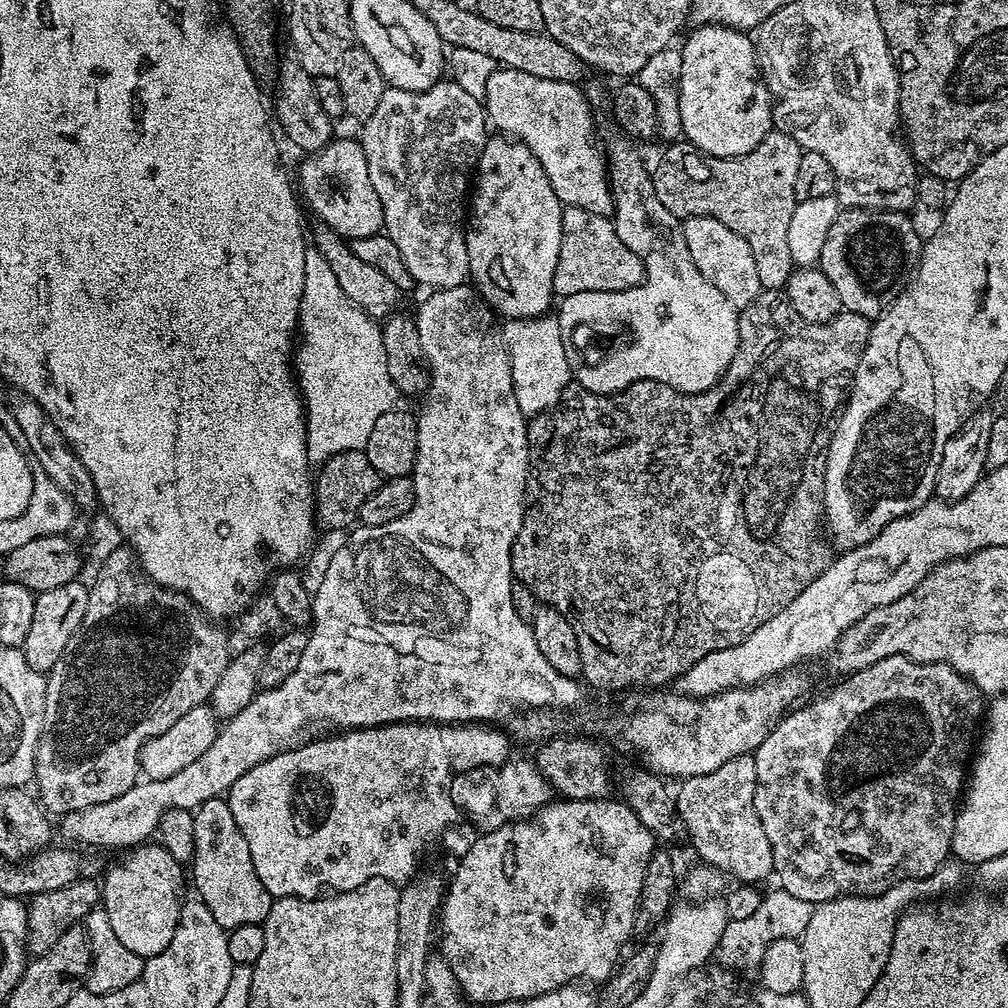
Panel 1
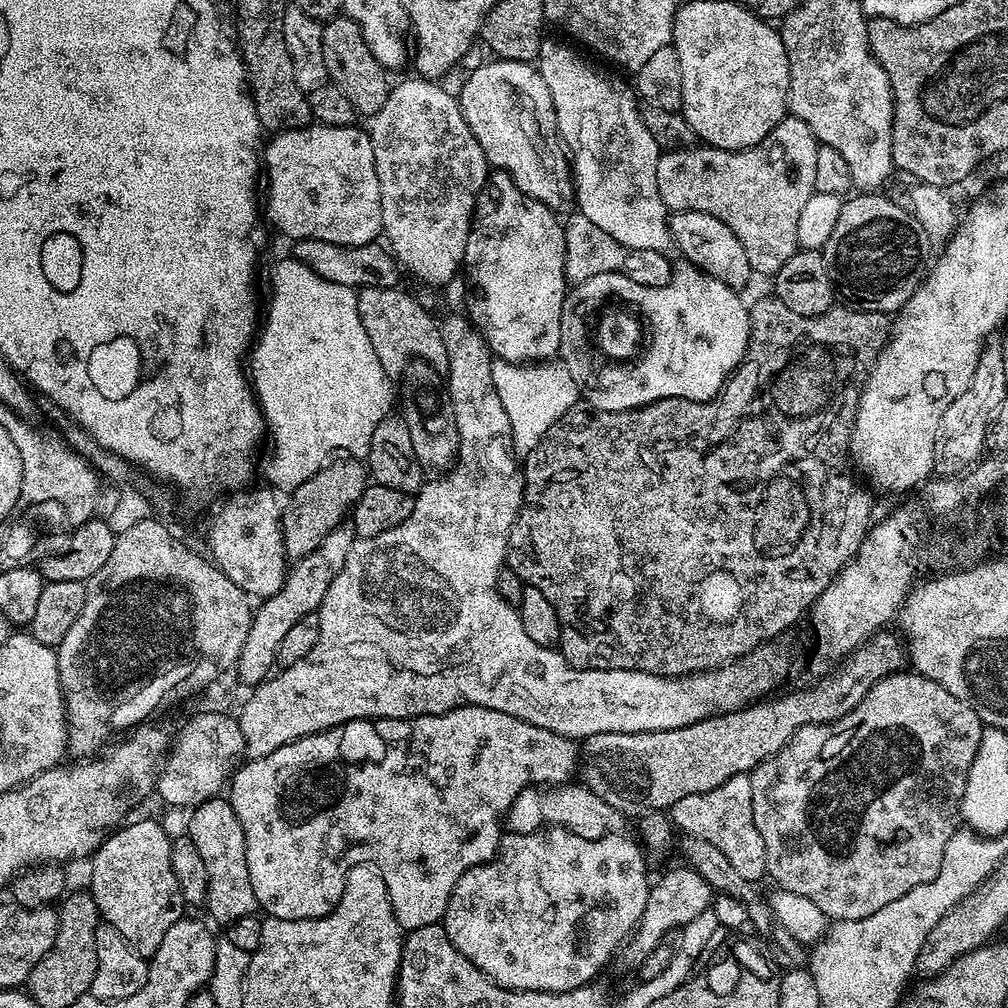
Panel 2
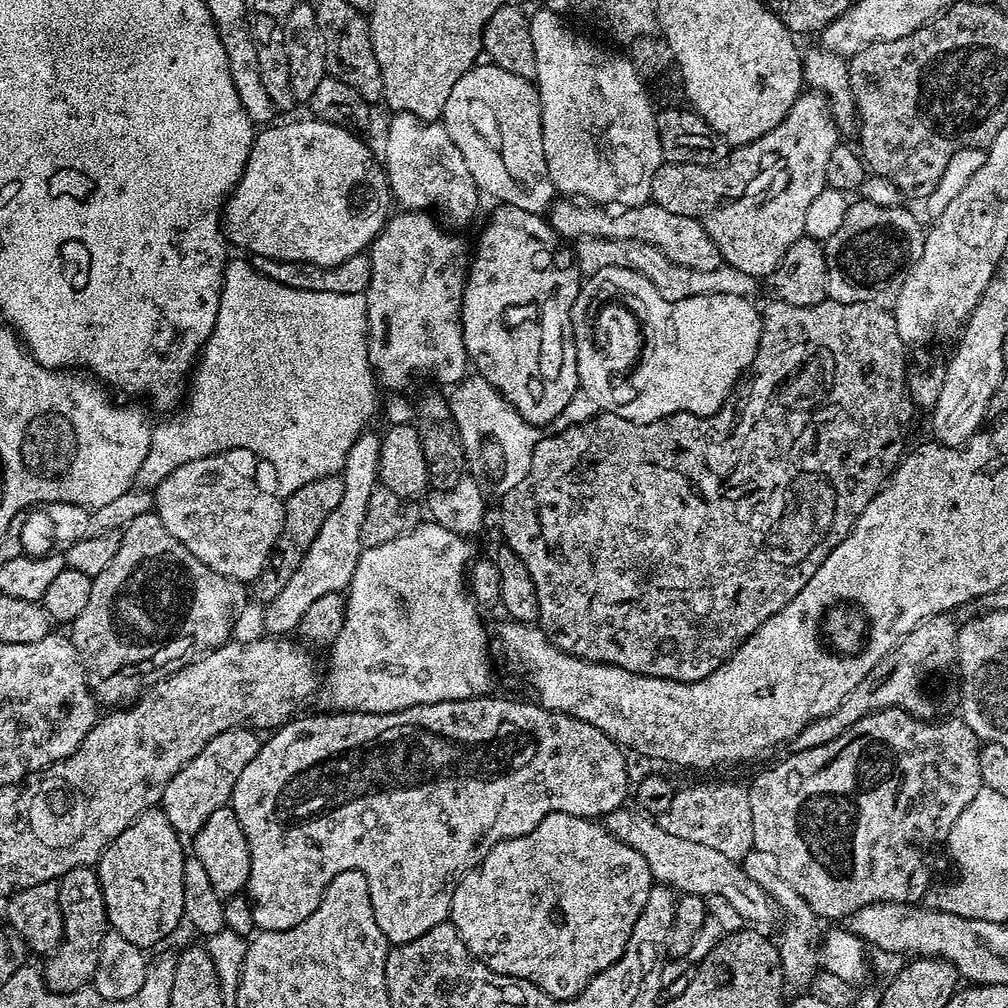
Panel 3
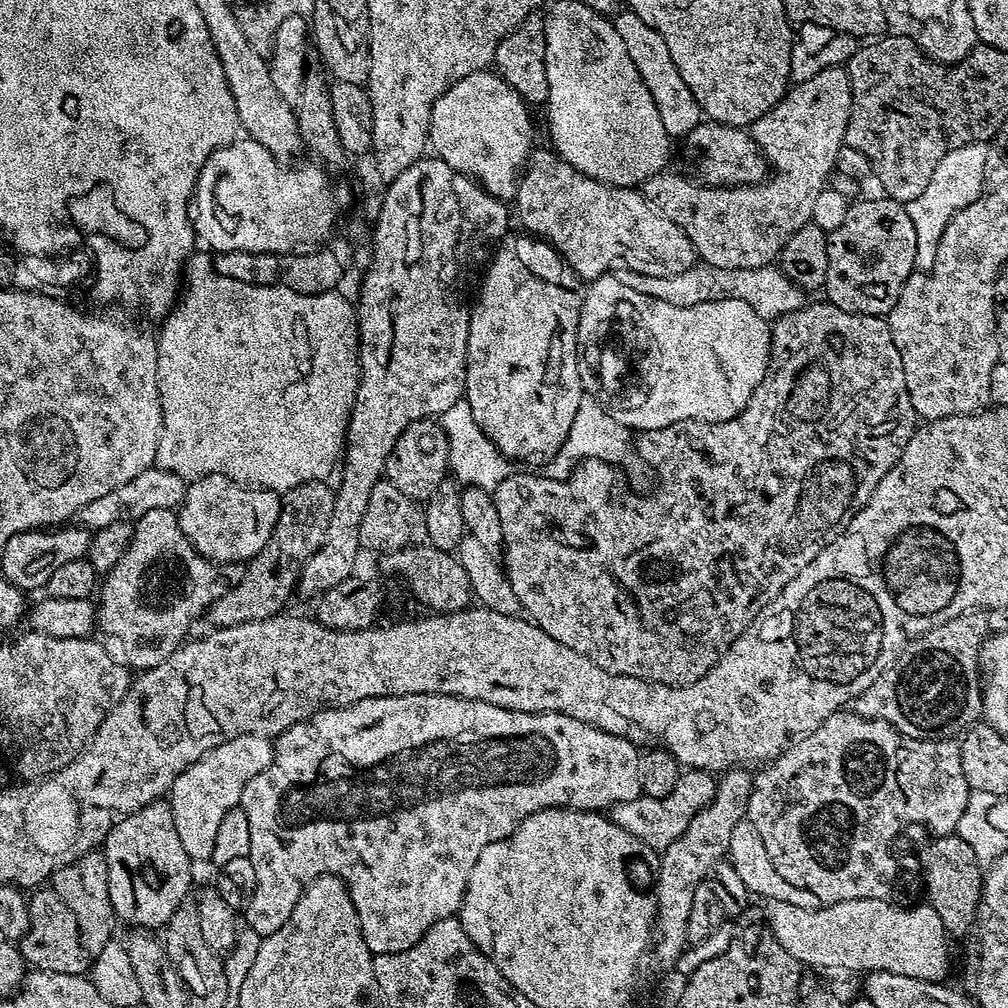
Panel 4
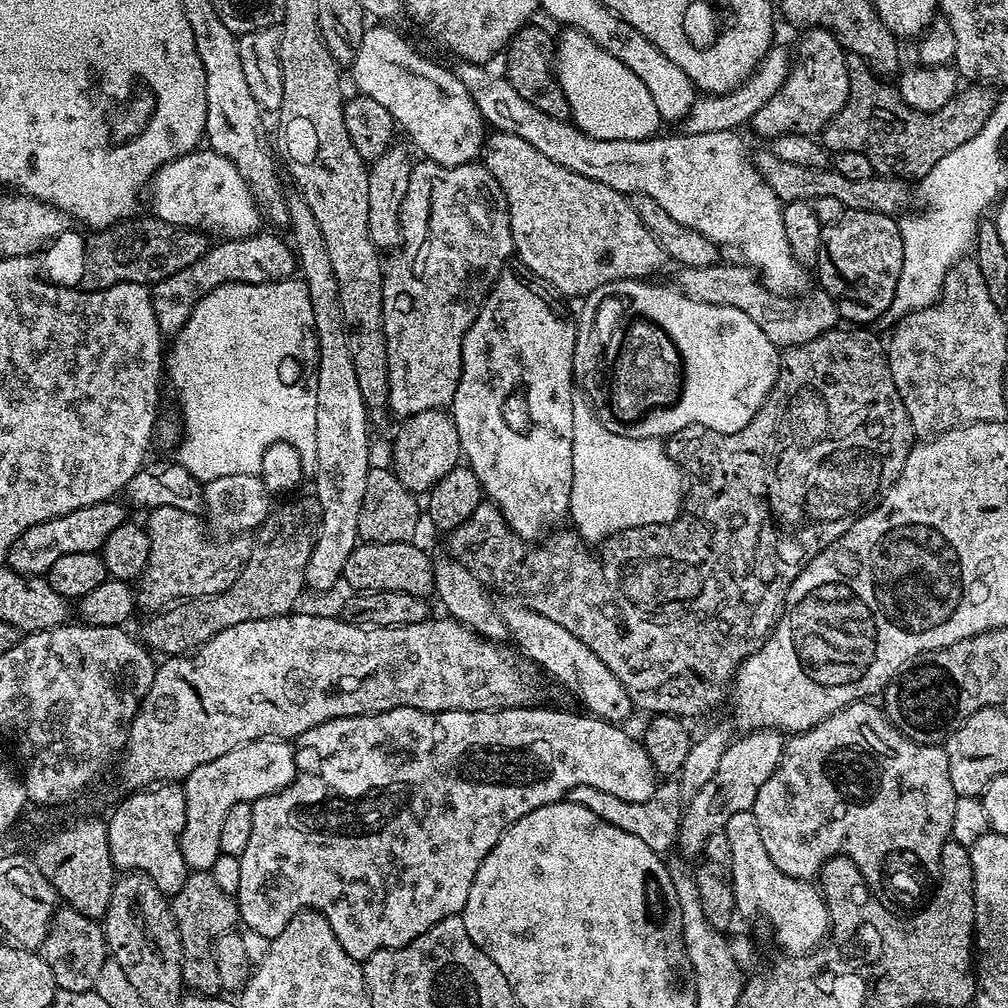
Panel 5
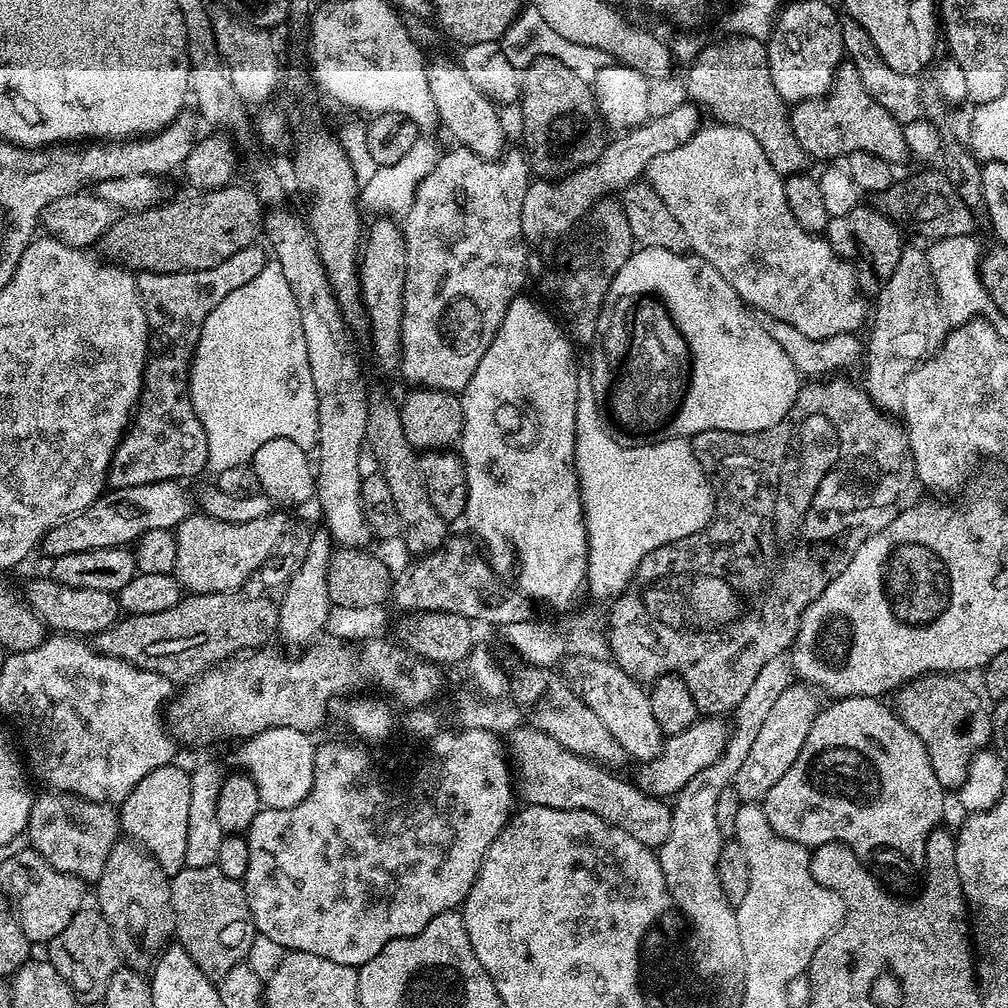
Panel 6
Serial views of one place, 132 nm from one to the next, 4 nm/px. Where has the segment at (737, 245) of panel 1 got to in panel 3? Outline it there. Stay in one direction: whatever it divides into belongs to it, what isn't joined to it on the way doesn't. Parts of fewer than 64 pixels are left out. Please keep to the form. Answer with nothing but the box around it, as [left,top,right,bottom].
[546,198,724,270]

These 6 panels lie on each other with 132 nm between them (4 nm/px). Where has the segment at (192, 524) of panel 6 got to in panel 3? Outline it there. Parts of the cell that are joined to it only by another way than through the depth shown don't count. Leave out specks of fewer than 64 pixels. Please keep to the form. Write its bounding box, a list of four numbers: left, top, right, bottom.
[70,511,246,702]

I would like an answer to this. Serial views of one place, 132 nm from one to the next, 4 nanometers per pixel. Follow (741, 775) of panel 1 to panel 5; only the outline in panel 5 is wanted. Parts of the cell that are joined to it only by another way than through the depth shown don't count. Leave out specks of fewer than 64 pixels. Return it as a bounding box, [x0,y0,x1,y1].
[567,783,682,853]

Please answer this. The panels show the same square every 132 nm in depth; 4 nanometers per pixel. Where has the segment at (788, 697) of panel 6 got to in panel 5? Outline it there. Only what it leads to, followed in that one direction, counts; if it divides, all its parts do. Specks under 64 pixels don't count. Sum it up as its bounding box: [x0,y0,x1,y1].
[678,728,785,857]

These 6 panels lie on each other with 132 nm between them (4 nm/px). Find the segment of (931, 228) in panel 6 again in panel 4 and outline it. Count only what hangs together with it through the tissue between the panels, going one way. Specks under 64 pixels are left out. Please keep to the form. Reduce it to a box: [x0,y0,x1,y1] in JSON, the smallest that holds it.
[682,119,770,188]

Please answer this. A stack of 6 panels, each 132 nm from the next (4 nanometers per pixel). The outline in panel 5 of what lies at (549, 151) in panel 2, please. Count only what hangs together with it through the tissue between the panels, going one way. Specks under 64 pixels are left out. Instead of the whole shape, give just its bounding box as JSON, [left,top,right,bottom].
[350,22,486,168]

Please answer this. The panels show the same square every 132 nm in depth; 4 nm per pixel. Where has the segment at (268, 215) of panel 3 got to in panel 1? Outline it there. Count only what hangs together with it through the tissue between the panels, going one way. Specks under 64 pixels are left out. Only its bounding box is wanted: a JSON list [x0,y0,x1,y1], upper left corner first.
[298,139,383,241]

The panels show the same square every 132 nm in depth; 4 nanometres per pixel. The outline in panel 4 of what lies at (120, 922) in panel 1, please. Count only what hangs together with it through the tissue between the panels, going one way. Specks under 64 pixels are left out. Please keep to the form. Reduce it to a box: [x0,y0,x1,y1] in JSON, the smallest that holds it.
[102,799,194,930]

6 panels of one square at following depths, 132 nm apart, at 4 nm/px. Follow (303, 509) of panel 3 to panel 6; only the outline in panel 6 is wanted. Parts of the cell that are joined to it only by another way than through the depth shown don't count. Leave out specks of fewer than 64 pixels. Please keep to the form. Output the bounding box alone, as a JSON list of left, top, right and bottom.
[94,527,312,686]

